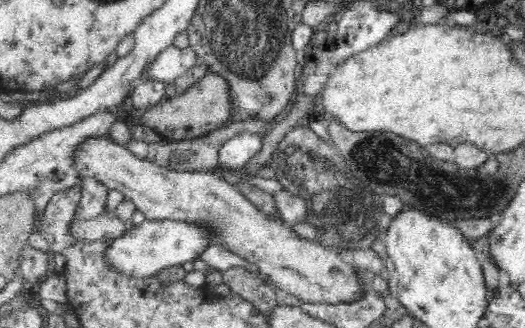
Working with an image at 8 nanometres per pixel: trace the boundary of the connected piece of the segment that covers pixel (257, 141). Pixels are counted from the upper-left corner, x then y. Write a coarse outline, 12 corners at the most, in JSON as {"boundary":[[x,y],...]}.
{"boundary":[[244,131],[219,149],[219,166],[241,169],[263,136]]}

